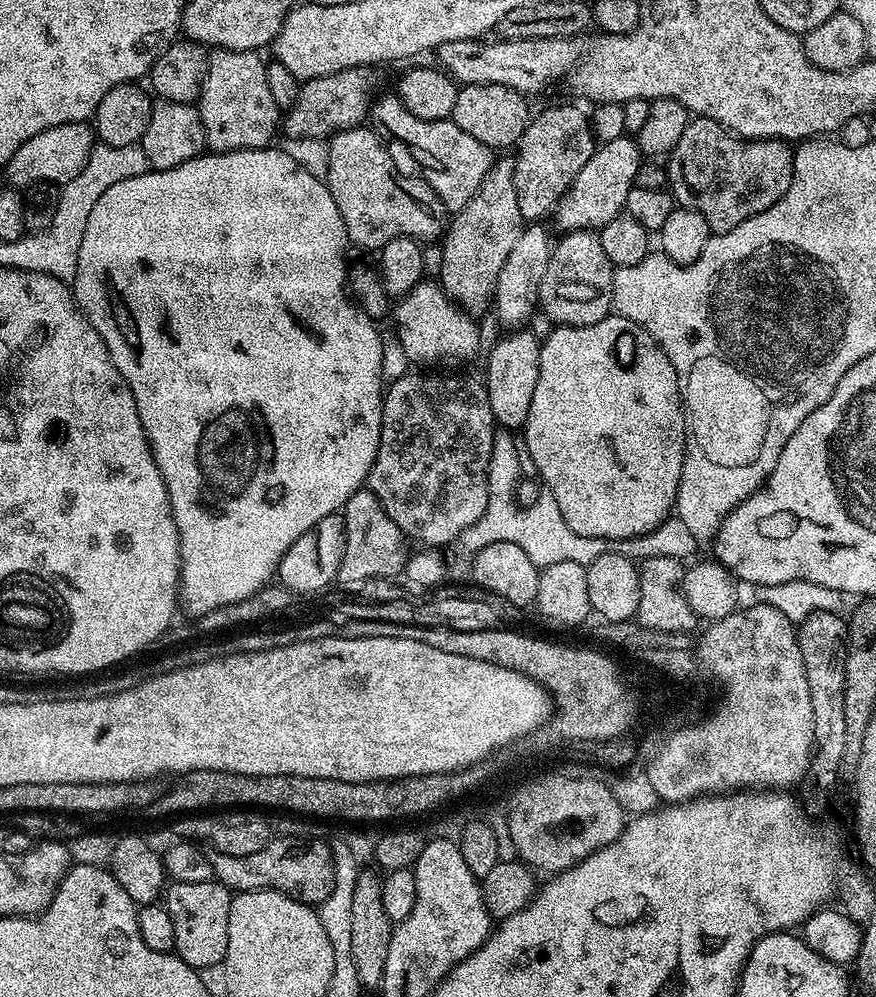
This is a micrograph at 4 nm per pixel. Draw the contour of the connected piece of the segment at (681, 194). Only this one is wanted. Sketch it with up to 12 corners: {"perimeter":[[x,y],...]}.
{"perimeter":[[689,119],[667,157],[675,203],[713,234],[790,190],[793,145]]}

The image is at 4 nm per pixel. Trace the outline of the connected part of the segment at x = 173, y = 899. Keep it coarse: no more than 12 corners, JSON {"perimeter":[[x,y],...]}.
{"perimeter":[[215,879],[176,882],[166,907],[174,952],[223,965],[233,893]]}

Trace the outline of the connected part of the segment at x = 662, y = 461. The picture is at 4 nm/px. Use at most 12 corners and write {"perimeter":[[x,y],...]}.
{"perimeter":[[625,316],[540,346],[527,459],[574,534],[654,531],[678,374]]}

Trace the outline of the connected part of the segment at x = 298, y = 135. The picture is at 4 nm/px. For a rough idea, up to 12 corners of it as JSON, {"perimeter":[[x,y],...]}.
{"perimeter":[[364,68],[303,81],[282,120],[292,140],[361,127],[374,104]]}

